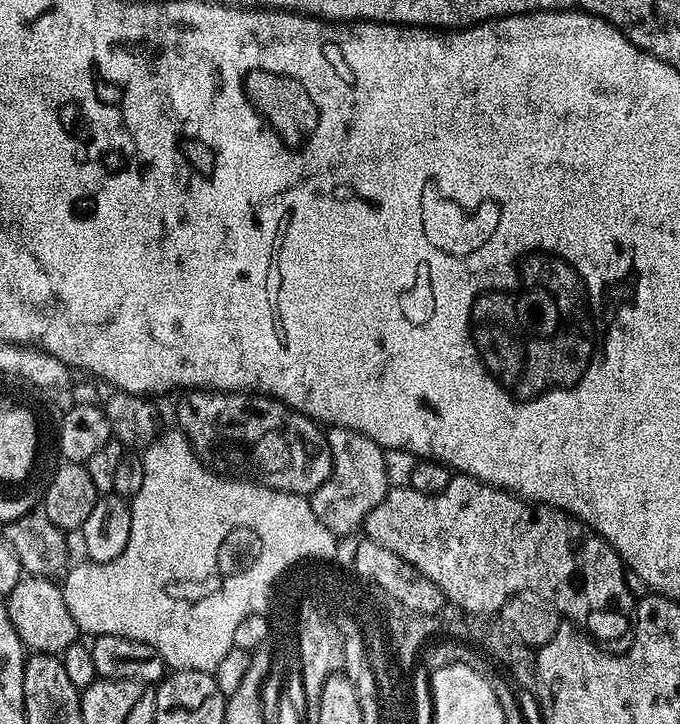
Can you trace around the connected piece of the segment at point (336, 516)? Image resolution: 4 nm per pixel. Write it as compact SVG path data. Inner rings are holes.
M329 427L326 432L330 454L332 455L332 473L318 490L312 493L310 499L314 518L326 526L328 532L337 538L344 538L351 532L360 532L364 527L364 519L382 502L388 493L386 478L386 458L384 449L379 448L366 434L358 434L358 430L349 428Z

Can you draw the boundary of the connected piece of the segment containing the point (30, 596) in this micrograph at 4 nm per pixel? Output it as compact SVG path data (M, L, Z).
M25 575L18 582L18 586L14 586L14 590L7 593L6 603L10 622L25 649L33 653L62 654L71 644L77 643L76 623L74 618L70 618L70 610L66 610L64 589L55 579Z

